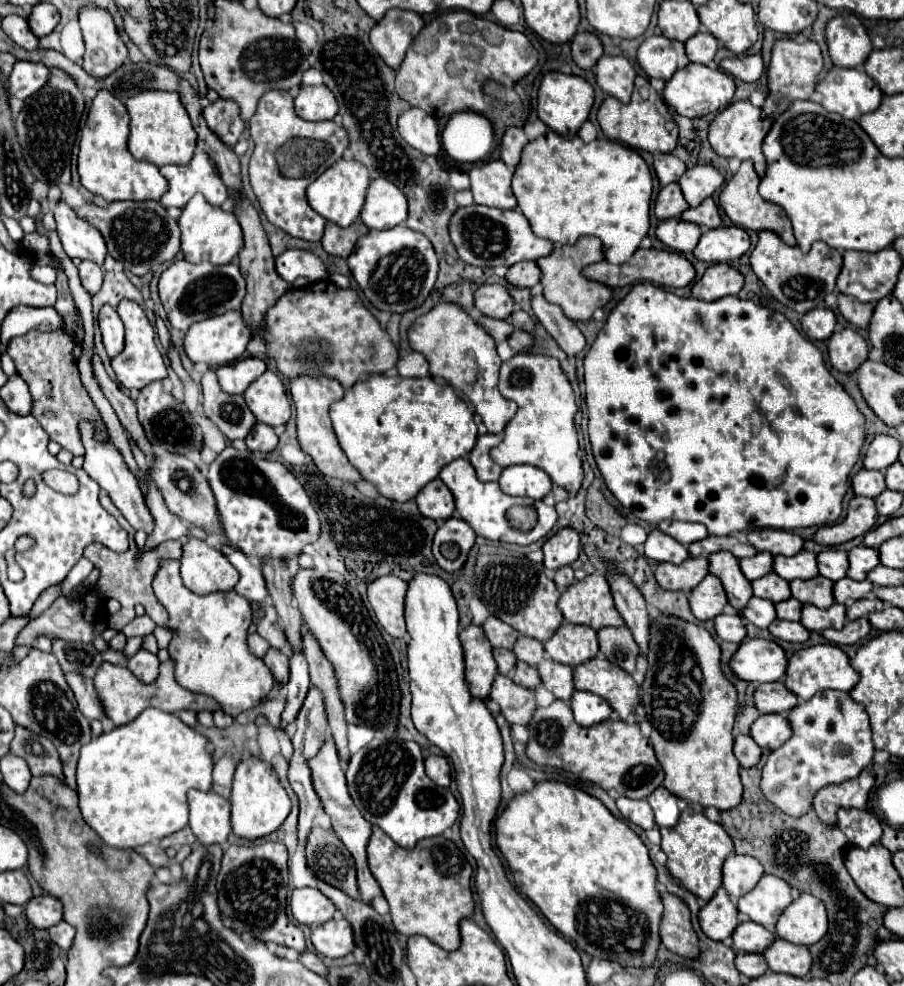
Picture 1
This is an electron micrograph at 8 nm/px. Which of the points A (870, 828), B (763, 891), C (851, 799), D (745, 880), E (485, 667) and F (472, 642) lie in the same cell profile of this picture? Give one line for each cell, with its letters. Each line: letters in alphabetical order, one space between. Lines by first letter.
A
B
C
D
E F

